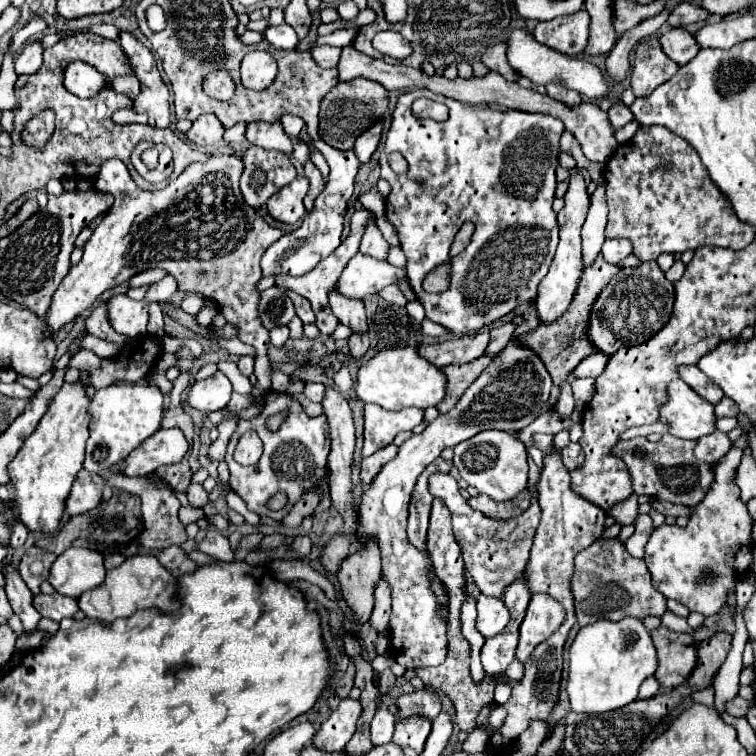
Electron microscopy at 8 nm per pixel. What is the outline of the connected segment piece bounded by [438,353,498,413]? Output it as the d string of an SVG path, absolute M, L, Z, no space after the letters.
M482 355L482 359L476 359L474 363L466 365L454 365L454 367L442 367L448 377L448 387L446 387L446 399L438 405L440 413L448 413L464 395L464 391L478 379L478 375L498 357L494 355Z

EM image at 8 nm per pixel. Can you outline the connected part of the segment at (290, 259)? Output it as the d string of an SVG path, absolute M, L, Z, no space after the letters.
M302 139L300 141L306 145L312 144L320 149L320 153L326 157L328 165L330 165L330 177L326 183L326 189L316 197L312 211L306 215L306 219L302 221L302 225L296 231L290 231L286 235L282 235L276 243L272 243L264 257L262 257L262 275L306 275L310 273L324 257L328 257L338 245L340 245L340 235L342 235L342 227L344 227L344 215L346 215L346 207L348 201L352 197L354 191L354 177L360 169L360 161L354 155L354 151L338 151L334 147L330 147L324 141L310 141L310 139Z

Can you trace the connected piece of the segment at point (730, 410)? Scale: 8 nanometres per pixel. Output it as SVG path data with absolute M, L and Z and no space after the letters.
M724 397L718 405L716 405L716 417L736 417L738 415L738 407L732 399Z

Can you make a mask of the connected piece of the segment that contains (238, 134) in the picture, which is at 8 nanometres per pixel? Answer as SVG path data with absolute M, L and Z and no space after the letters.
M242 122L237 123L236 125L234 125L234 127L231 127L230 129L225 131L223 139L228 143L245 142L246 141L245 131L246 131L246 124Z

